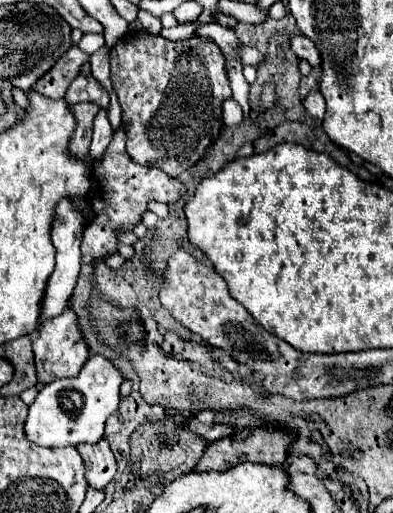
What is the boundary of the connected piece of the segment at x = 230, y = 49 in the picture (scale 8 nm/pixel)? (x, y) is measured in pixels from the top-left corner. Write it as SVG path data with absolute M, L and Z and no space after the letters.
M207 23L207 25L203 25L203 27L197 29L197 35L203 35L203 37L213 39L213 41L221 47L221 51L223 51L225 57L235 57L235 59L239 59L237 47L239 47L241 43L239 43L239 39L235 37L235 33L233 33L231 29L221 27L221 25L217 25L217 23Z

